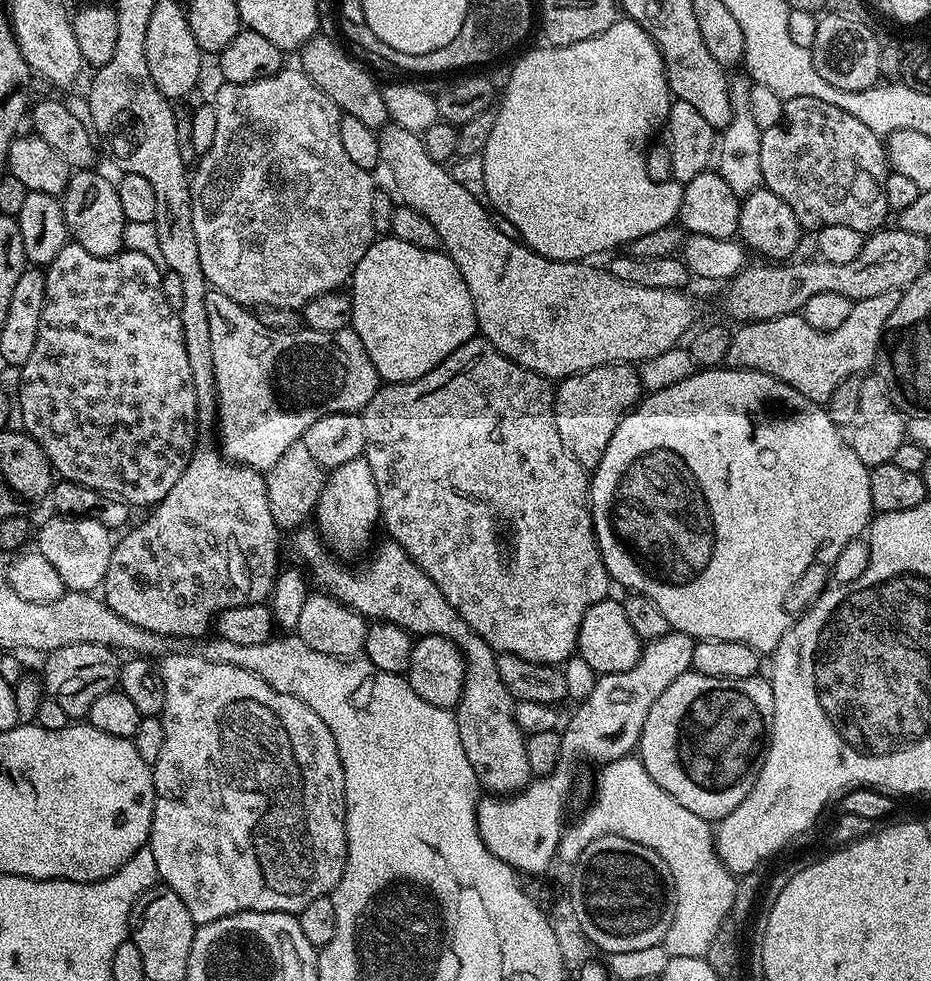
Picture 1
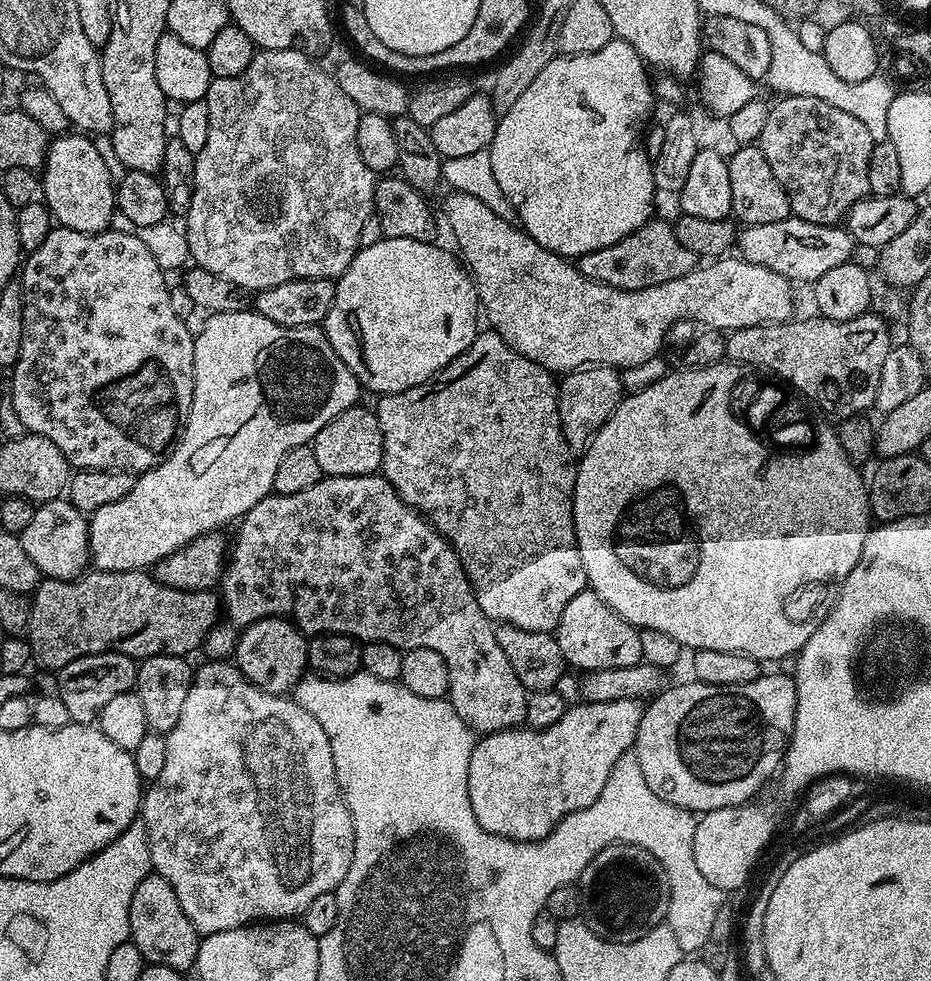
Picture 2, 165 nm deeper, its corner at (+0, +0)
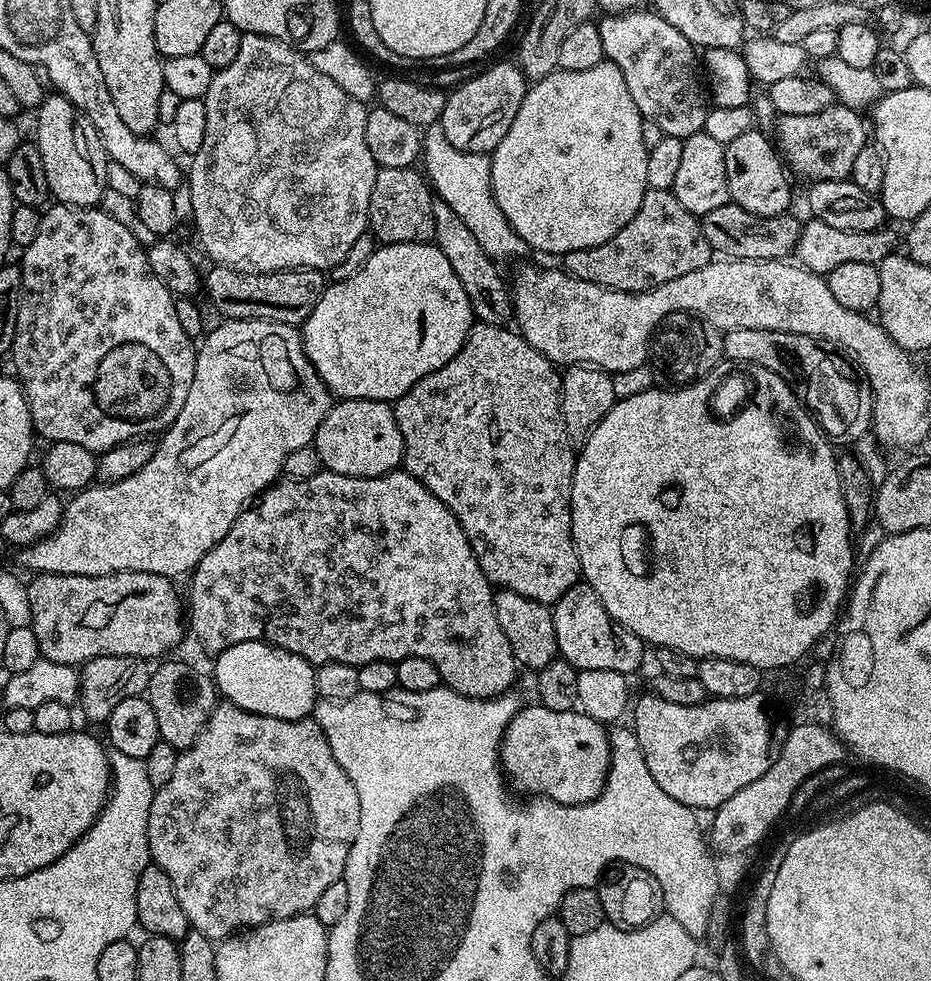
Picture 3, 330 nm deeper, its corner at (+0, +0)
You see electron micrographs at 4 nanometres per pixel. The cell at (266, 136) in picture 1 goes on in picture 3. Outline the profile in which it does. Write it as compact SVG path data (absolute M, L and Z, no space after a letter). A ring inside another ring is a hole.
M244 33L242 46L230 66L219 69L213 75L210 86L203 96L206 106L206 139L202 150L191 157L192 173L187 173L186 188L192 195L192 216L196 219L196 232L206 255L220 266L244 266L257 272L287 272L315 268L331 270L346 258L350 246L369 231L368 211L370 210L370 190L374 190L374 178L378 165L366 146L366 118L369 109L365 101L350 98L342 86L338 86L326 74L314 70L311 59L305 53L262 34Z

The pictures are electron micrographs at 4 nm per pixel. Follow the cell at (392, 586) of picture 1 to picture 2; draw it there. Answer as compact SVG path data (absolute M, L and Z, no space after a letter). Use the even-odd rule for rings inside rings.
M382 474L371 476L324 476L314 486L307 490L301 490L298 494L269 494L258 502L238 521L240 529L236 532L236 541L231 541L230 551L226 556L224 575L220 577L218 595L222 601L221 619L204 639L202 652L212 662L224 662L235 653L238 630L249 628L254 622L265 620L267 616L290 618L292 623L311 638L321 634L329 636L351 636L357 642L369 644L370 642L386 642L390 646L407 650L410 648L425 648L426 650L438 650L446 662L446 670L450 674L450 686L447 699L454 706L458 718L466 722L473 733L487 734L489 732L505 732L508 728L519 728L526 721L526 702L528 701L528 689L518 682L518 674L514 674L514 666L506 659L502 646L498 646L496 628L494 622L486 614L482 614L482 606L478 606L476 591L472 589L470 578L458 558L458 554L448 544L448 540L439 532L430 521L421 513L416 512L406 502L400 500L400 496L394 490L394 486Z

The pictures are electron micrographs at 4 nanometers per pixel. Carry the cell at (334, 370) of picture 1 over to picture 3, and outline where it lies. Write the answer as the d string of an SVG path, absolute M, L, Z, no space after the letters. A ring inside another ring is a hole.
M225 319L220 323L224 324L218 325L213 332L211 329L203 337L204 345L199 345L194 366L194 382L190 382L190 394L186 394L186 402L182 402L182 410L178 418L169 428L164 429L159 437L154 458L150 458L150 462L146 462L146 466L138 470L138 474L130 474L130 478L122 478L122 482L97 483L95 486L89 486L75 493L69 499L72 501L64 504L64 516L60 519L60 525L44 540L30 545L29 548L19 549L20 564L24 568L29 568L29 573L98 576L109 575L111 572L149 572L169 578L177 578L176 576L182 575L183 572L191 573L196 563L214 545L222 542L222 538L226 538L238 514L244 511L261 492L281 479L286 458L290 458L294 450L302 450L315 441L318 426L322 426L322 418L326 418L326 414L331 410L334 397L322 382L316 367L310 362L301 333L293 325L275 324L273 320Z

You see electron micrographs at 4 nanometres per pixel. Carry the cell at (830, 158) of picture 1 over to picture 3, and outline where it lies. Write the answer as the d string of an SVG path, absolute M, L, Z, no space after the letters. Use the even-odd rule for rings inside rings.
M839 102L814 114L780 116L774 129L774 143L785 165L793 173L805 176L805 181L846 180L854 170L858 150L866 143L864 120L860 116L863 115L857 109Z

